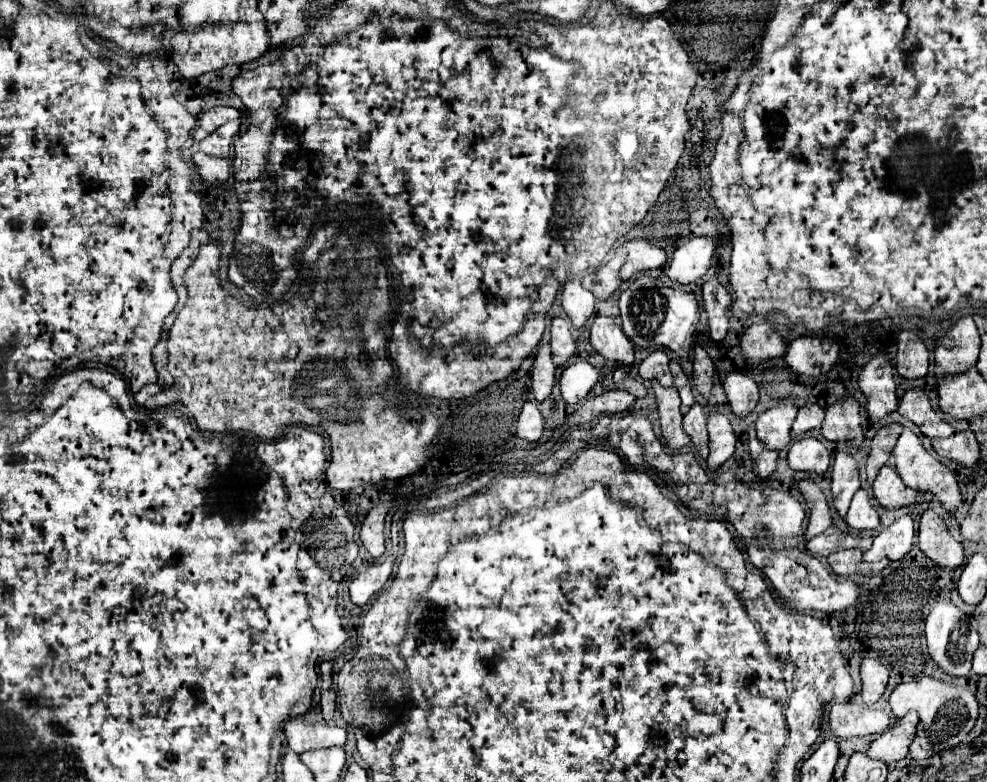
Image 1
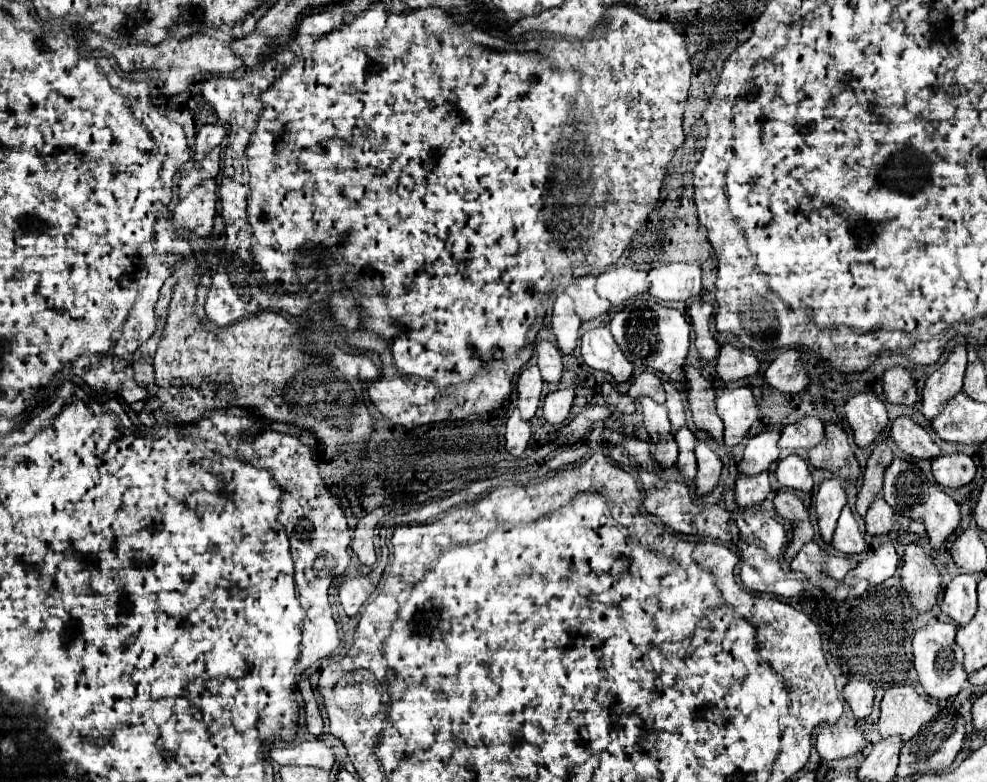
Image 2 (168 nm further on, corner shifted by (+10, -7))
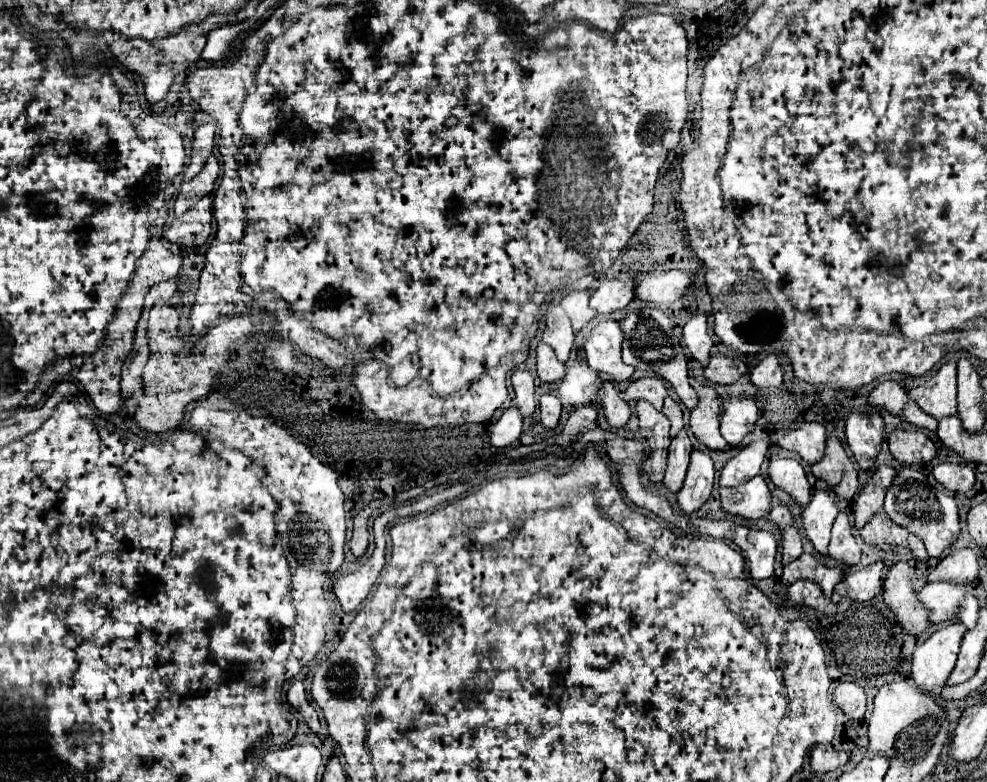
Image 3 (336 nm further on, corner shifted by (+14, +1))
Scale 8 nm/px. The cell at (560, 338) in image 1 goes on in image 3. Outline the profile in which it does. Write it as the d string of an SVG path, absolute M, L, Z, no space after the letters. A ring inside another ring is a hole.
M543 341L537 345L537 375L543 383L555 383L565 375L563 363L557 359L555 351Z

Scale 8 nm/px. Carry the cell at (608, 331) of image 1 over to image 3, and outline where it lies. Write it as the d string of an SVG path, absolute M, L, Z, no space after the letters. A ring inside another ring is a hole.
M601 321L589 333L585 341L585 355L589 367L595 371L609 373L613 381L627 381L635 373L635 367L625 365L621 359L623 335L617 321Z

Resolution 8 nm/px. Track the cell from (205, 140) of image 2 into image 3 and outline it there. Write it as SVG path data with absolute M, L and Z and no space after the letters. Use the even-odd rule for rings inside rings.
M205 123L205 125L201 125L195 131L195 137L193 137L193 153L191 153L189 165L187 165L185 173L183 173L185 175L185 181L189 181L191 177L195 177L201 171L201 167L205 165L207 157L213 151L215 131L217 131L217 125L215 123Z

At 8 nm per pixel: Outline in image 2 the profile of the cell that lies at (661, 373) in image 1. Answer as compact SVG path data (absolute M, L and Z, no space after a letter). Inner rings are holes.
M643 371L637 379L633 379L633 385L629 389L629 397L631 399L639 399L639 397L645 397L645 395L651 397L655 403L665 403L663 383L651 371Z

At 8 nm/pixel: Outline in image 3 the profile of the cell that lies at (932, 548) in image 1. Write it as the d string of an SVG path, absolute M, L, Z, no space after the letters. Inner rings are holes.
M901 557L891 571L887 573L883 597L891 611L897 615L899 623L911 633L919 635L929 623L929 611L917 599L917 591L913 589L913 569L905 557Z

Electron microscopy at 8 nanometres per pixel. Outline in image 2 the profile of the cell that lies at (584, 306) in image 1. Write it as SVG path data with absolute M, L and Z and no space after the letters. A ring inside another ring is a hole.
M561 293L553 305L553 319L551 319L551 329L555 333L557 339L557 347L561 349L561 353L569 355L573 353L577 339L579 339L579 317L573 309L573 301Z

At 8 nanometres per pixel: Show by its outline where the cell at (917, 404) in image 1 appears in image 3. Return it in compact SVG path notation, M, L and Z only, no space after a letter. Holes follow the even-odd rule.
M901 427L893 429L887 443L889 443L891 455L897 461L907 463L907 465L929 463L937 453L935 443L927 435L921 435L917 431L907 431Z

